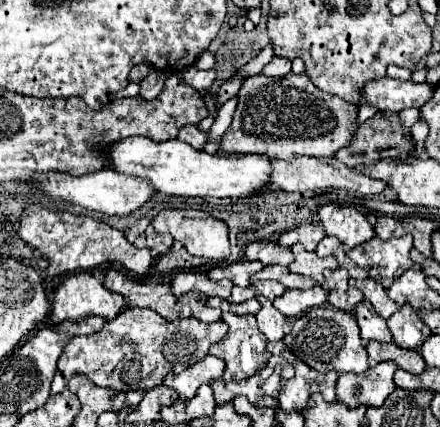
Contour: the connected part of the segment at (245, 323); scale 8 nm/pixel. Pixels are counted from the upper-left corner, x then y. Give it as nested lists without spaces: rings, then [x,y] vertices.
[[[223,313],[221,319],[229,325],[229,333],[225,335],[225,339],[221,343],[217,343],[217,345],[211,347],[211,353],[217,355],[217,357],[221,357],[227,363],[223,381],[233,381],[233,379],[235,381],[243,381],[243,379],[255,375],[259,369],[263,369],[267,365],[267,361],[271,357],[267,353],[267,349],[265,349],[267,341],[261,335],[261,331],[257,329],[257,321],[255,321],[253,315],[241,315],[239,317],[239,315],[233,315],[233,313]]]

